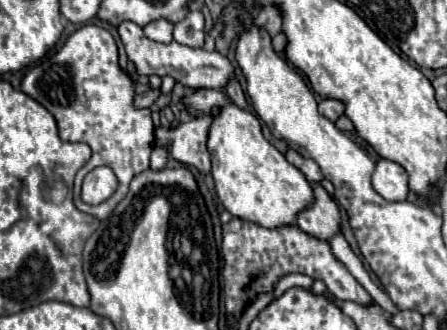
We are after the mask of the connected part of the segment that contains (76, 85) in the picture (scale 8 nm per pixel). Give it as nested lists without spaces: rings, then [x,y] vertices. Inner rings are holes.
[[[93,24],[75,30],[51,60],[43,58],[29,68],[21,82],[21,90],[55,116],[59,138],[67,142],[87,142],[91,146],[93,156],[75,176],[73,202],[81,212],[105,220],[127,196],[129,182],[137,174],[149,170],[149,156],[155,142],[151,110],[133,108],[133,80],[119,68],[113,36],[105,28]],[[97,166],[109,166],[119,186],[111,198],[97,206],[89,206],[81,200],[81,182],[85,174]]]

